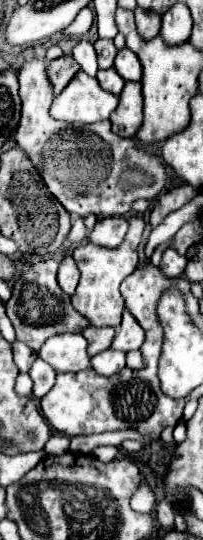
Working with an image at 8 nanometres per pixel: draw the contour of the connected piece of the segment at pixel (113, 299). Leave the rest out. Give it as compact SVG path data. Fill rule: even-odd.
M132 216L128 223L128 232L120 248L108 250L88 242L86 246L76 246L72 252L72 258L76 260L76 266L80 270L80 284L76 288L76 294L72 296L72 304L94 326L120 326L120 316L124 310L120 284L139 264L138 247L146 226L146 222L138 216Z

